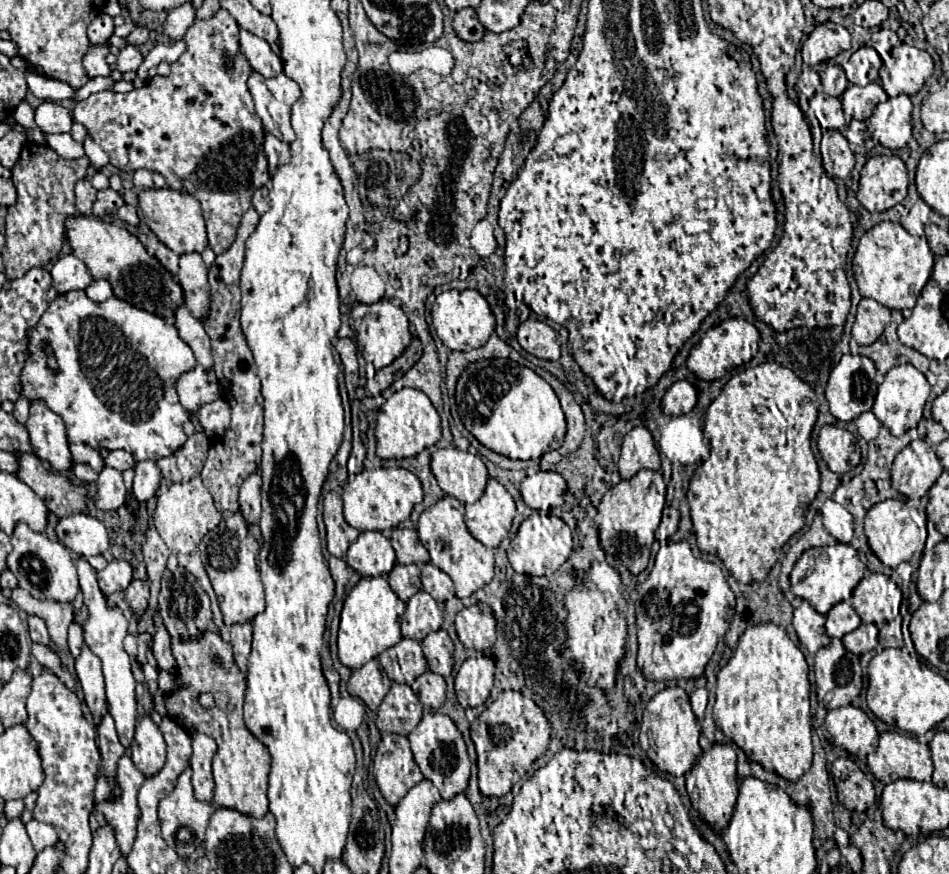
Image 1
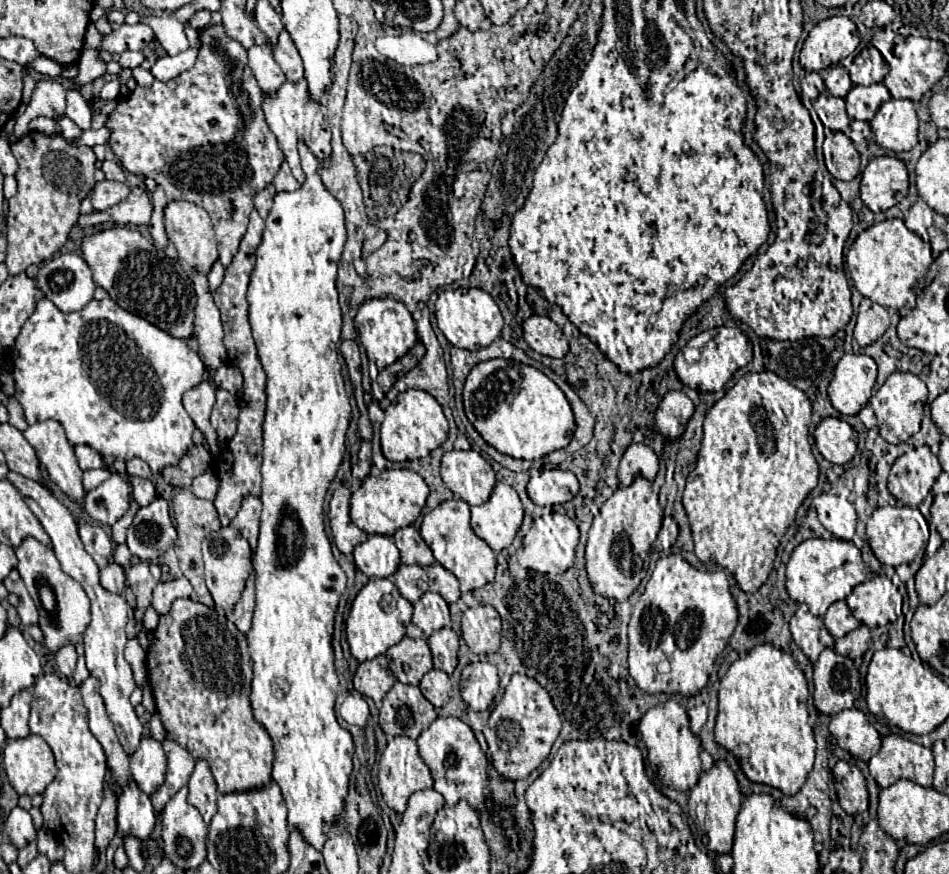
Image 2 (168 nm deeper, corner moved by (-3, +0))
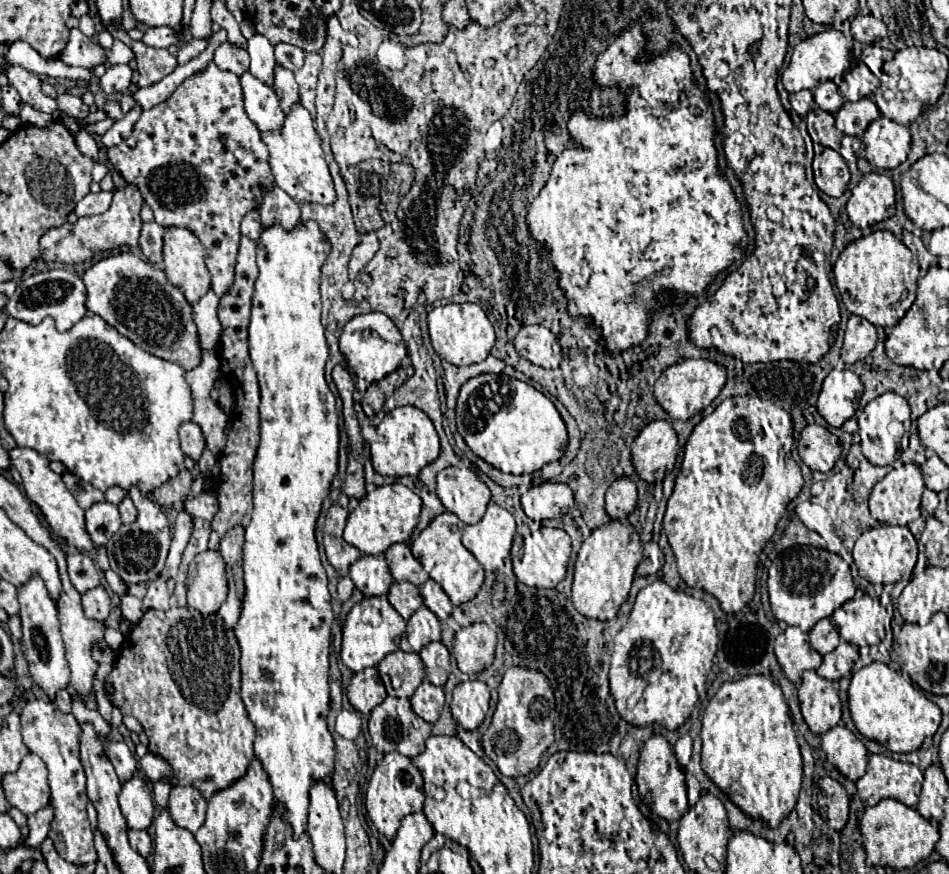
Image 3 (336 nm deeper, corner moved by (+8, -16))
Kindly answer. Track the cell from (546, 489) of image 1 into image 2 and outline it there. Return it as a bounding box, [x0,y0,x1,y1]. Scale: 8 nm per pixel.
[527,470,579,506]

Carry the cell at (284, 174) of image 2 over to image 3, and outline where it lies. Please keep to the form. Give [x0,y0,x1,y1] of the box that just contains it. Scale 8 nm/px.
[260,186,300,228]

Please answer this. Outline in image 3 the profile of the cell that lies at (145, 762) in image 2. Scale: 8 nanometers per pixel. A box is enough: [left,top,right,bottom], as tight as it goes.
[118,774,154,830]

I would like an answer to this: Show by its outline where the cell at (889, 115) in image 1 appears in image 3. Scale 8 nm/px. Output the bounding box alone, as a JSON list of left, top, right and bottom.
[862,118,910,170]

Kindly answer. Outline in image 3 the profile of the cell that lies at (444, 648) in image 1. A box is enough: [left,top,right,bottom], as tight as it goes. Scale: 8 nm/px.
[420,642,450,686]

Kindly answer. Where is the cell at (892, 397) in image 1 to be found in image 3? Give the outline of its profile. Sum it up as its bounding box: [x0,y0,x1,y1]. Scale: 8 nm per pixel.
[858,392,910,466]

